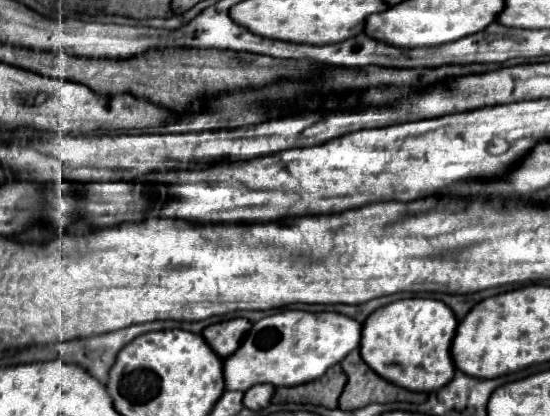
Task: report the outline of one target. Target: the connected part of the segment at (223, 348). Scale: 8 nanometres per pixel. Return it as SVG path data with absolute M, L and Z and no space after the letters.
M233 318L207 326L201 332L201 336L205 338L205 342L209 342L209 346L213 346L213 350L217 350L217 354L221 354L221 358L227 358L239 348L241 338L249 328L251 328L249 320Z

